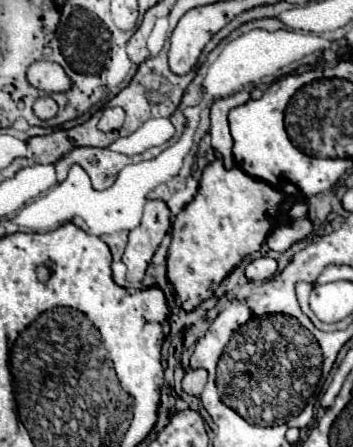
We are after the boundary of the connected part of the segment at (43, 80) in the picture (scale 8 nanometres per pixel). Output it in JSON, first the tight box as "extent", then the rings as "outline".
{"extent":[28,62,70,92],"outline":[[[34,62],[28,68],[28,82],[46,92],[64,92],[70,88],[70,78],[56,62]]]}

